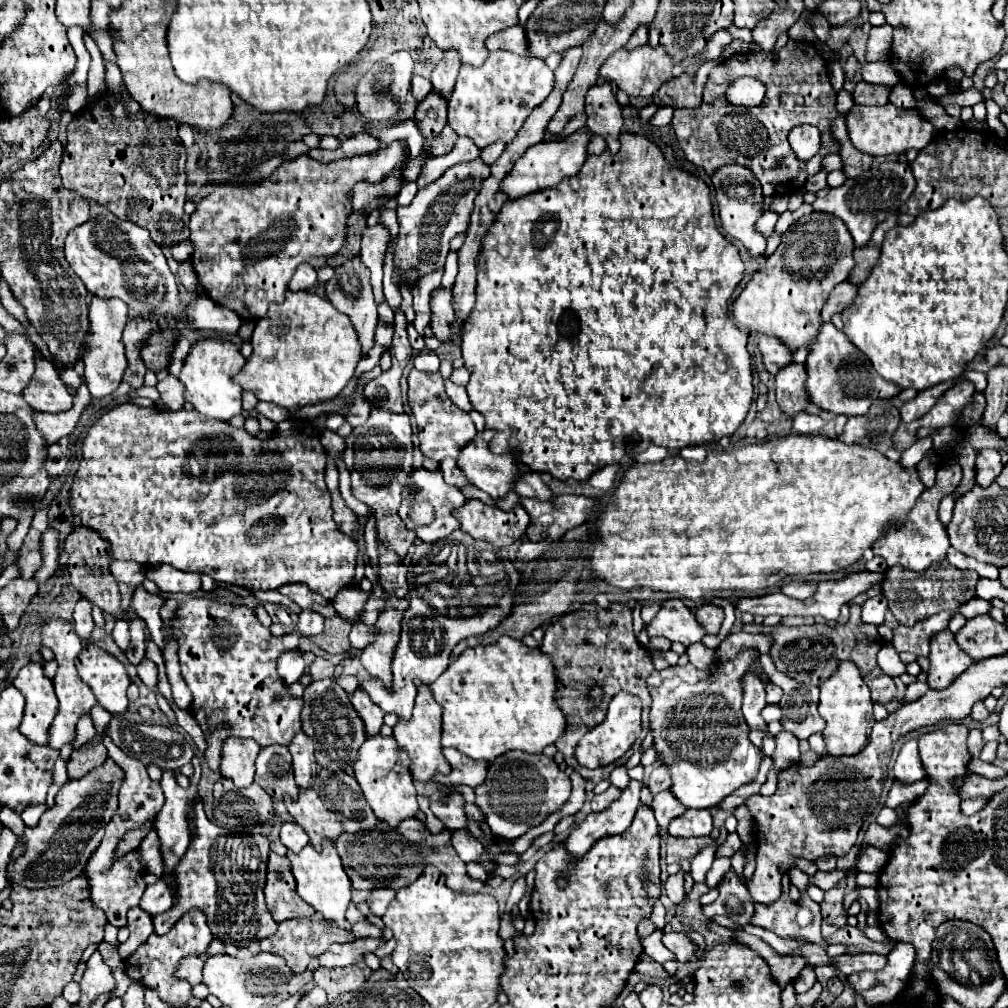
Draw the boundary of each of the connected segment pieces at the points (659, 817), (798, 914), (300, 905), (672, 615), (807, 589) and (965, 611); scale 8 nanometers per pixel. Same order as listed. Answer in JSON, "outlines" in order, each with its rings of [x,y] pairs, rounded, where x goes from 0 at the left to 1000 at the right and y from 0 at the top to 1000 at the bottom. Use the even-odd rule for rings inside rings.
{"outlines":[[[[659,784],[655,786],[653,790],[649,790],[649,796],[647,796],[647,804],[649,804],[649,810],[651,810],[651,815],[657,823],[663,821],[663,817],[669,813],[671,808],[679,808],[679,800],[675,800],[675,796],[669,794],[667,786],[665,784]]],[[[776,887],[768,897],[750,897],[750,905],[744,917],[764,923],[776,931],[800,931],[819,943],[821,937],[813,927],[815,907],[813,899],[802,891],[802,895],[788,897],[782,887]]],[[[268,845],[262,887],[266,903],[274,915],[312,907],[312,901],[308,897],[302,897],[294,885],[294,873],[290,873],[290,863],[284,849]]],[[[661,595],[655,607],[641,619],[641,629],[645,633],[659,631],[665,637],[677,637],[679,641],[690,639],[700,629],[694,619],[690,619],[688,609],[679,601],[677,595]]],[[[786,575],[782,579],[778,579],[776,583],[776,589],[784,591],[784,593],[792,593],[792,595],[800,595],[808,589],[810,585],[810,579],[808,577],[794,577],[794,575]]],[[[964,593],[962,597],[954,599],[948,607],[954,609],[954,611],[958,611],[958,613],[964,613],[964,611],[974,611],[980,605],[982,605],[982,597],[974,595],[974,593]]]]}

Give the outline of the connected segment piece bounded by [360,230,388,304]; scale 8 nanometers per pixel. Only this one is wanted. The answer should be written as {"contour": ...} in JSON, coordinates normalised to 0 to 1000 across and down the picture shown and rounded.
{"contour":[[[361,228],[359,230],[357,254],[359,254],[361,262],[369,270],[369,290],[371,290],[373,302],[381,300],[381,292],[379,292],[379,262],[381,262],[383,240],[385,240],[385,232],[381,232],[381,228],[379,230],[377,228]]]}

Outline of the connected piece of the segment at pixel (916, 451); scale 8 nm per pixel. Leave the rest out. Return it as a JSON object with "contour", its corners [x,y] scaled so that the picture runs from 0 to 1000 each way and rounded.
{"contour":[[[915,435],[911,438],[907,438],[899,448],[895,448],[893,452],[893,462],[895,464],[909,464],[909,460],[919,452],[919,448],[923,446],[923,435]]]}

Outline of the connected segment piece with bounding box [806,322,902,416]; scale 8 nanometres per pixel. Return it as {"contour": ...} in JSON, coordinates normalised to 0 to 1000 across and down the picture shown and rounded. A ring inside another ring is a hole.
{"contour":[[[825,319],[815,321],[815,327],[810,333],[810,339],[804,343],[804,351],[800,355],[800,371],[802,371],[800,387],[802,387],[804,399],[810,401],[813,407],[837,411],[837,413],[859,411],[867,399],[867,393],[875,397],[883,397],[883,395],[889,395],[895,387],[893,383],[873,375],[871,371],[867,373],[867,367],[859,357],[859,353]],[[837,359],[843,359],[843,365],[837,365]]]}

